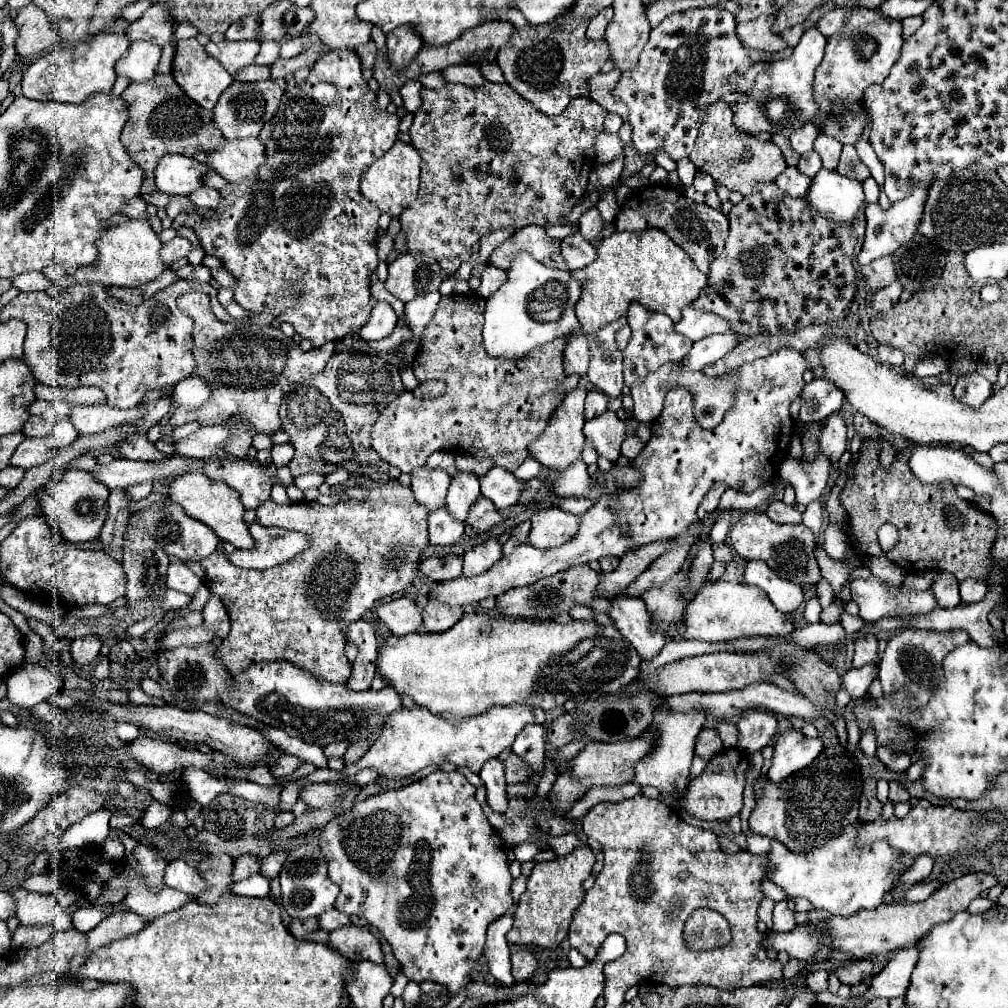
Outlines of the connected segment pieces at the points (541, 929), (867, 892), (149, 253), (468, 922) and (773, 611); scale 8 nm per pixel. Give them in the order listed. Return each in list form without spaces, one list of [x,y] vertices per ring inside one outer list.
[[[575,848],[567,856],[559,856],[549,862],[537,862],[529,880],[527,890],[521,894],[517,910],[513,914],[513,928],[507,932],[511,944],[535,944],[541,948],[557,948],[565,938],[573,912],[583,900],[583,880],[589,878],[595,864],[595,854],[589,848]]]
[[[859,822],[847,828],[843,836],[827,842],[809,854],[793,854],[781,842],[773,840],[767,852],[769,856],[769,880],[785,890],[789,898],[803,896],[817,910],[829,914],[851,916],[863,908],[875,908],[883,902],[883,896],[893,890],[899,876],[913,864],[913,858],[891,850],[891,846],[881,840],[867,848],[857,848]]]
[[[127,220],[123,224],[107,228],[99,238],[97,248],[99,260],[91,266],[83,266],[73,274],[79,284],[97,282],[101,286],[141,286],[159,278],[167,270],[167,266],[159,258],[163,244],[145,220]]]
[[[433,772],[429,776],[425,776],[419,782],[407,784],[403,788],[397,790],[385,790],[381,794],[369,796],[363,802],[357,802],[351,810],[347,810],[345,814],[333,818],[321,832],[321,852],[327,860],[327,868],[329,868],[329,878],[341,888],[339,896],[335,900],[335,908],[339,912],[345,914],[363,914],[363,918],[369,922],[369,926],[377,928],[385,940],[389,942],[389,946],[393,948],[393,956],[399,960],[401,964],[401,972],[411,980],[411,982],[423,982],[423,980],[431,980],[437,984],[443,984],[449,994],[459,994],[461,988],[465,988],[471,980],[471,974],[477,970],[479,966],[479,958],[483,956],[483,948],[485,948],[485,932],[487,926],[497,920],[499,916],[507,914],[513,908],[513,896],[511,896],[511,882],[513,876],[509,872],[509,864],[507,864],[507,854],[505,854],[505,842],[499,836],[499,832],[487,822],[481,804],[475,800],[475,786],[467,782],[467,778],[461,772]]]
[[[705,582],[695,598],[685,606],[681,624],[671,624],[667,634],[673,640],[705,640],[705,642],[727,642],[749,636],[787,636],[795,630],[773,604],[759,592],[741,582]]]

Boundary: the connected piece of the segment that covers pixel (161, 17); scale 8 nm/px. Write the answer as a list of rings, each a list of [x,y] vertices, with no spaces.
[[[153,4],[137,22],[129,24],[125,34],[131,42],[149,40],[157,46],[165,46],[173,40],[173,28],[175,22],[171,20],[169,8],[165,4]]]

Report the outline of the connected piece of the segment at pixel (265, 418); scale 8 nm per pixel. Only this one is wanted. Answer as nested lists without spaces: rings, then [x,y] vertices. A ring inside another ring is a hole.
[[[191,292],[177,298],[177,306],[187,312],[193,322],[193,338],[195,338],[195,372],[211,382],[213,394],[209,396],[207,404],[197,410],[179,408],[173,412],[169,424],[183,426],[187,422],[201,422],[201,424],[227,424],[231,416],[241,416],[247,426],[239,428],[237,424],[229,422],[231,440],[229,440],[229,454],[235,458],[245,458],[247,450],[251,448],[251,440],[257,432],[273,434],[281,430],[279,422],[279,406],[289,388],[303,380],[319,374],[325,364],[329,362],[333,350],[333,342],[323,344],[321,348],[311,348],[303,352],[293,338],[287,338],[279,328],[233,328],[219,322],[209,308],[209,296],[203,292]]]

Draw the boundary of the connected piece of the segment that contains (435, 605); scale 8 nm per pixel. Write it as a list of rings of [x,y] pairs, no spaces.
[[[429,600],[423,610],[423,624],[427,632],[445,632],[463,616],[463,606],[449,606],[437,600]]]

